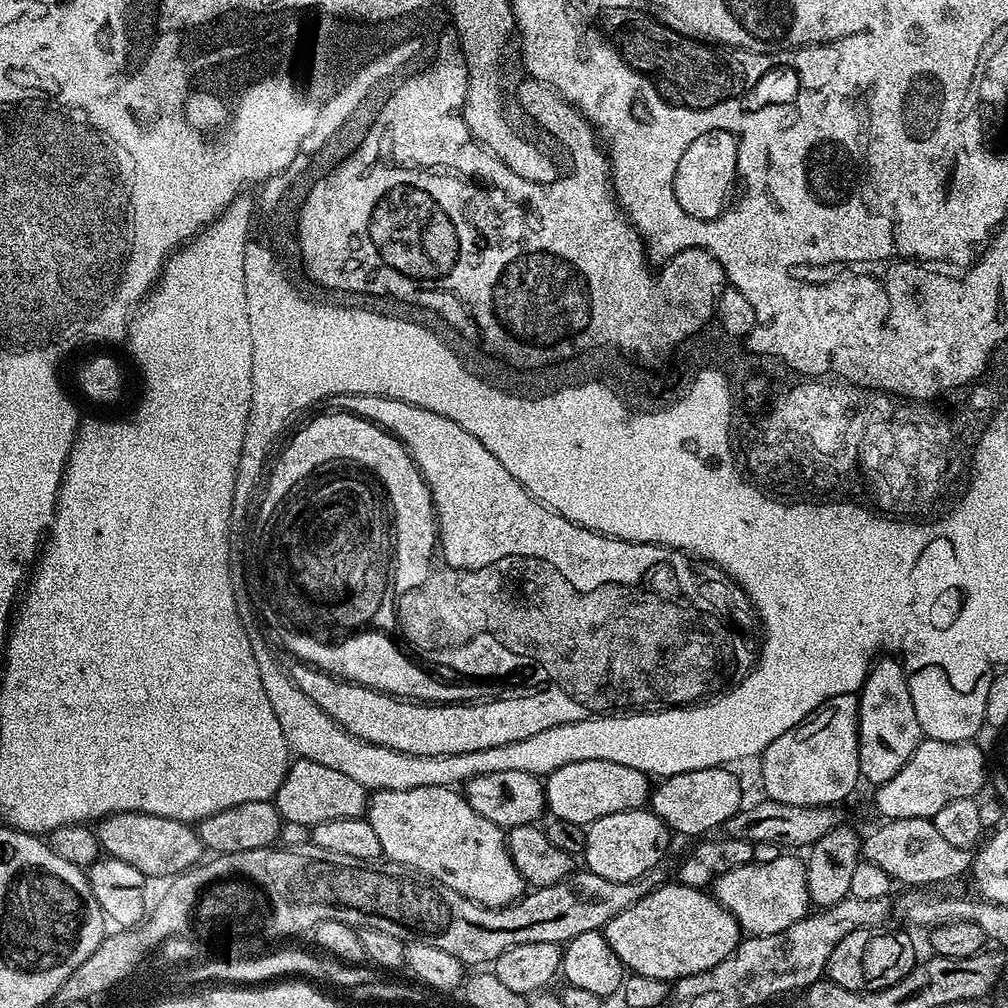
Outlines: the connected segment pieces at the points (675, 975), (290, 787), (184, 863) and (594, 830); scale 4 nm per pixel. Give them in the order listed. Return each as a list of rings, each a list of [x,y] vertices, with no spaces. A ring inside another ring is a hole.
[[[661,883],[634,906],[622,910],[602,931],[629,973],[675,982],[718,966],[742,939],[742,929],[725,908],[698,888]]]
[[[296,758],[288,765],[288,773],[284,775],[282,786],[278,786],[274,803],[281,821],[311,826],[334,818],[361,818],[368,811],[369,799],[369,789],[354,782],[354,778],[339,770],[330,770],[330,766]]]
[[[119,812],[105,816],[95,825],[96,843],[111,859],[127,862],[145,878],[172,877],[199,864],[206,856],[200,833],[191,823],[141,812]]]
[[[632,808],[629,812],[603,816],[587,825],[582,859],[588,863],[585,864],[587,871],[610,882],[630,882],[657,867],[656,863],[668,848],[668,836],[668,825],[650,810]]]

